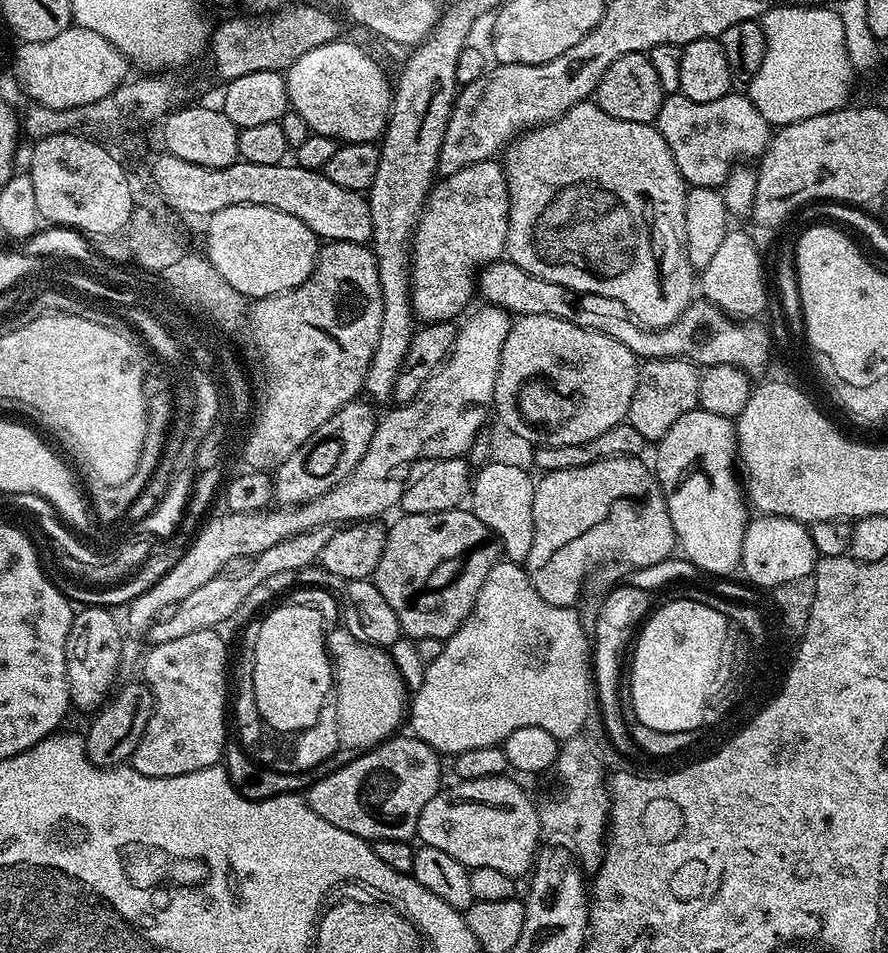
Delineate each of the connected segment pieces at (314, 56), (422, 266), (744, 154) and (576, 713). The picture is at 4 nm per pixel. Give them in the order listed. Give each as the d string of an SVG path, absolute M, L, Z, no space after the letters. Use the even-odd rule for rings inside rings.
M337 38L322 46L314 46L307 54L302 54L286 70L288 82L288 103L291 111L306 118L309 129L315 135L329 136L337 142L353 144L354 142L376 142L383 137L384 128L388 125L388 114L392 106L393 85L390 76L380 69L380 64L372 56L367 56L356 44L345 38Z
M499 159L483 160L482 162L474 162L470 166L466 166L462 170L458 170L458 174L450 174L443 177L429 192L423 212L420 214L419 220L416 221L416 231L412 237L411 249L413 252L412 259L412 311L415 319L420 322L435 322L437 320L455 321L456 315L467 306L472 300L472 292L478 288L478 273L485 264L494 264L497 260L505 255L506 245L508 242L508 183L506 182L506 174L504 173L503 163Z
M733 90L714 102L690 102L690 98L679 94L665 95L662 110L658 110L654 127L662 134L662 138L666 138L666 146L670 146L670 154L674 158L677 170L682 174L685 185L693 188L719 189L728 173L737 167L738 162L755 161L763 156L768 148L770 125L758 112L752 99L747 94L740 93L739 96L738 92Z
M507 558L501 559L500 563L494 565L490 570L490 574L486 574L486 582L482 582L482 590L478 590L474 610L466 618L466 622L462 622L459 630L444 641L442 654L438 654L438 658L427 661L422 686L410 700L411 735L426 742L441 754L465 752L474 746L503 745L506 737L514 734L514 730L522 730L522 726L538 726L538 730L547 730L549 734L554 734L554 738L561 742L572 736L581 735L585 731L584 723L587 722L588 715L594 712L594 652L590 647L589 629L588 632L584 629L584 624L580 621L580 616L576 611L575 607L550 606L550 602L545 600L538 602L536 591L530 582L527 571L521 565L513 564Z

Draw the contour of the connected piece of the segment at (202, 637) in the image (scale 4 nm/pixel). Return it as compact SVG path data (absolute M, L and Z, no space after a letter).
M207 628L186 634L186 638L174 638L174 642L160 644L160 695L156 697L156 707L160 709L160 744L140 740L140 756L132 756L130 761L130 767L138 770L138 774L170 778L221 763L226 743L224 699L230 696L230 676L228 680L228 648L220 634Z

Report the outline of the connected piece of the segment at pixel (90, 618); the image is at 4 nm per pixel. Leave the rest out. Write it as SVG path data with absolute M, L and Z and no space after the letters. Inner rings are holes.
M84 606L73 615L70 634L66 638L66 678L73 709L99 709L109 699L110 693L113 691L112 683L115 682L116 675L120 672L126 641L120 637L120 624L112 615L113 613L103 606Z

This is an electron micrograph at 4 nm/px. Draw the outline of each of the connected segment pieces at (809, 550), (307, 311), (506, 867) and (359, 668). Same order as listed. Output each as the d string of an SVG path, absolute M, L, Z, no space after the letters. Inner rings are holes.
M757 515L749 519L748 529L742 538L740 568L752 584L771 590L782 582L794 582L794 578L806 578L816 570L818 553L807 524L781 516Z
M316 265L302 286L280 295L304 322L317 326L334 338L336 344L342 346L349 364L359 367L360 373L365 376L382 328L382 292L378 294L378 306L374 306L374 302L370 302L354 278L332 278L324 272L320 276L318 274L320 267Z
M505 779L503 782L456 782L453 788L445 787L437 792L434 798L430 798L430 802L426 802L426 806L422 810L422 814L416 823L416 836L419 843L426 848L434 850L442 850L445 854L450 854L450 858L454 858L458 862L462 862L464 867L471 870L473 868L481 868L482 866L490 866L490 870L502 870L502 874L513 878L527 877L534 867L534 861L538 855L538 849L541 847L540 839L540 814L537 805L532 805L532 800L515 784L514 781Z
M373 644L364 647L364 658L340 658L338 664L332 664L334 673L334 703L338 724L346 724L348 742L354 742L354 750L375 748L383 740L389 739L397 731L400 719L406 716L406 689L398 666L394 666L391 651Z

